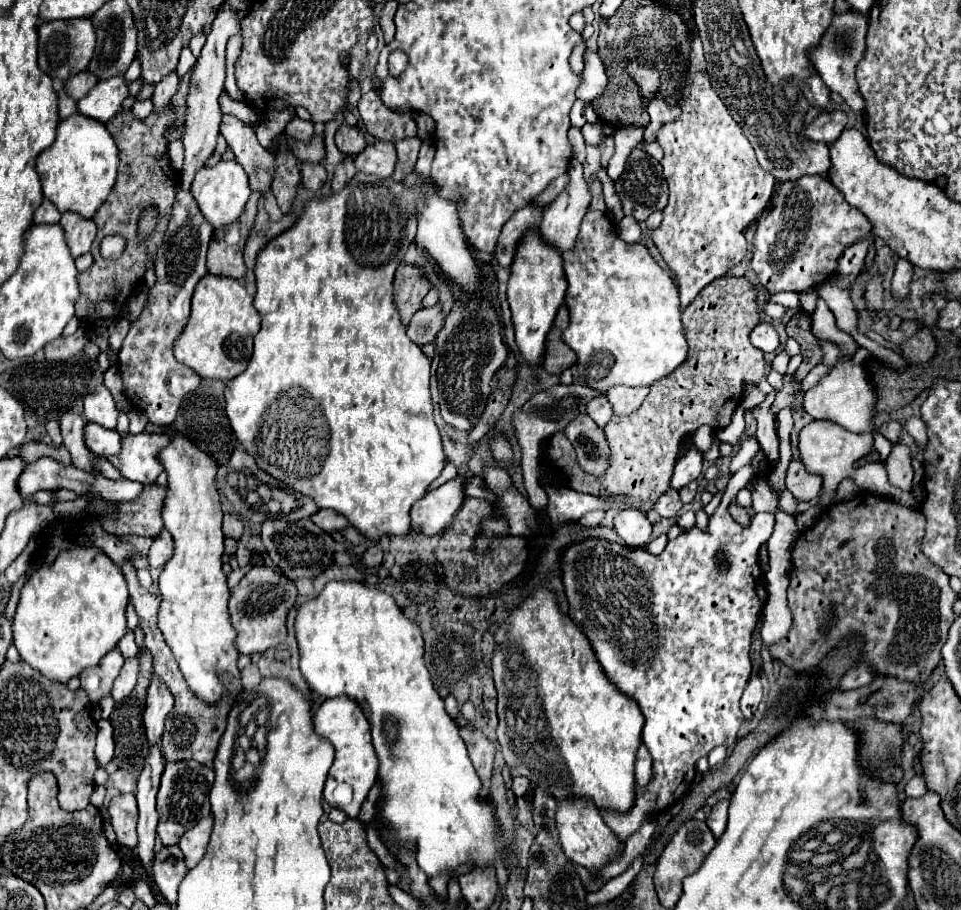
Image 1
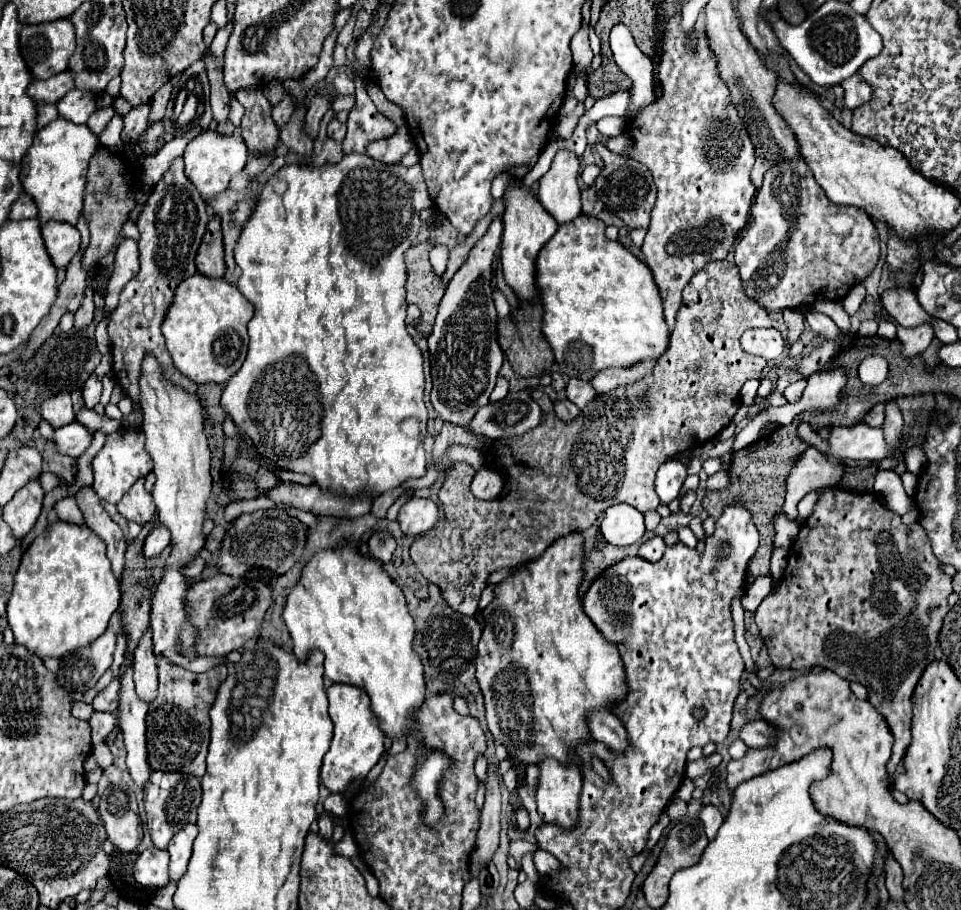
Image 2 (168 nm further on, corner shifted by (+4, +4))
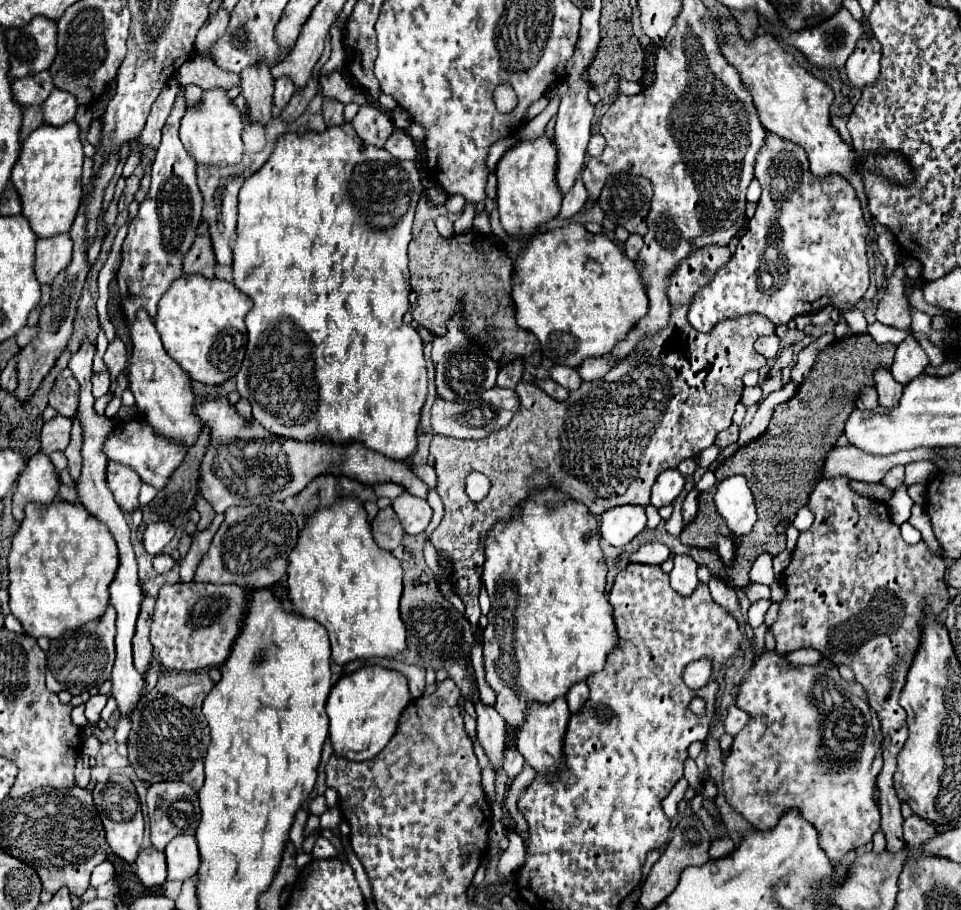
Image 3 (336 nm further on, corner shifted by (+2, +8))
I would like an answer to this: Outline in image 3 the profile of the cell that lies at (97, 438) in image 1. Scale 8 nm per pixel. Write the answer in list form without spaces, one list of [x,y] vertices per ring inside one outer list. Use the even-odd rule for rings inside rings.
[[[61,414],[51,418],[41,430],[41,452],[47,454],[47,456],[51,456],[57,450],[63,452],[67,448],[67,444],[69,444],[71,428],[73,428],[71,418],[65,418]]]

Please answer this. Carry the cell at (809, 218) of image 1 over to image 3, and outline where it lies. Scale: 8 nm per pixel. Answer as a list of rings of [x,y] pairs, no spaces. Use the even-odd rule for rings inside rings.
[[[767,132],[767,138],[765,138],[765,146],[763,150],[759,152],[759,158],[755,162],[755,178],[759,180],[761,188],[763,188],[763,194],[761,194],[761,200],[757,204],[757,210],[755,210],[755,216],[747,222],[747,230],[745,234],[741,236],[739,240],[739,246],[731,258],[731,262],[723,268],[719,268],[719,272],[715,274],[715,278],[709,282],[709,286],[705,286],[701,292],[695,294],[693,302],[691,302],[691,308],[689,308],[689,322],[691,326],[695,326],[699,332],[709,332],[717,322],[725,320],[725,318],[737,318],[741,314],[751,314],[751,312],[757,312],[757,314],[763,314],[767,318],[771,318],[771,322],[775,324],[787,324],[791,318],[799,316],[799,314],[815,314],[819,310],[823,310],[825,306],[829,304],[835,304],[847,312],[843,312],[847,324],[851,326],[853,332],[857,334],[865,334],[867,332],[867,320],[863,316],[861,310],[851,310],[851,304],[855,304],[857,300],[863,298],[865,290],[869,288],[869,262],[867,262],[867,234],[869,234],[869,226],[863,218],[863,210],[861,210],[861,202],[857,200],[855,196],[855,188],[843,180],[843,178],[815,178],[811,172],[809,172],[809,160],[807,160],[807,154],[793,142],[787,142],[771,132]]]

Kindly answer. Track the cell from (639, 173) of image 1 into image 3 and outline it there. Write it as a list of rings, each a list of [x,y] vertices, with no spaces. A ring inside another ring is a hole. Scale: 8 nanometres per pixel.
[[[629,172],[611,174],[601,190],[599,204],[603,212],[629,232],[647,232],[647,214],[653,200],[653,186],[643,176]]]

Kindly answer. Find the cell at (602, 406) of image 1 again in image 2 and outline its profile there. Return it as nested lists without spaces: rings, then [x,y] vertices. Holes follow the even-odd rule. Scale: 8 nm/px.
[[[571,378],[567,382],[565,390],[567,390],[567,398],[573,404],[577,404],[579,408],[585,408],[597,396],[597,392],[593,390],[593,386],[589,382],[585,382],[585,380],[579,380],[579,378]]]

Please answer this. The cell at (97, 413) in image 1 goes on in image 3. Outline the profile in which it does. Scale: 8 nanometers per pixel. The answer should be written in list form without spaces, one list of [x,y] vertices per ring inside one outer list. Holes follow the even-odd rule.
[[[109,368],[93,374],[93,396],[99,398],[109,392]]]

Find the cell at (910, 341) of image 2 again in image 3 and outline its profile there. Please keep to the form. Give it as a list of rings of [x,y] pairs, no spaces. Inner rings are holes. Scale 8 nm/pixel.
[[[909,332],[909,336],[897,346],[895,360],[893,360],[893,366],[891,366],[891,374],[893,374],[893,378],[897,382],[907,384],[915,376],[923,374],[923,370],[925,370],[927,364],[929,364],[929,360],[927,360],[921,344]]]

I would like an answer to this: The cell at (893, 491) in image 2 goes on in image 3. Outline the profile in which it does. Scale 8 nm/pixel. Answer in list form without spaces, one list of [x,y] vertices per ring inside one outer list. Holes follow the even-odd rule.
[[[913,504],[913,508],[911,508],[911,518],[909,518],[909,524],[921,532],[921,538],[923,538],[923,542],[927,544],[927,548],[929,548],[933,554],[937,554],[937,556],[943,556],[943,550],[941,550],[941,546],[939,546],[937,538],[933,536],[931,522],[929,522],[929,516],[927,516],[927,512],[925,512],[923,504]]]

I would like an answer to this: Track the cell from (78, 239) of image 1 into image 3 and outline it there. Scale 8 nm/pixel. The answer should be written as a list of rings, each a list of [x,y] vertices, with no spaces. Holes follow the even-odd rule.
[[[67,232],[37,240],[35,272],[41,284],[51,284],[55,276],[71,264],[73,240]]]

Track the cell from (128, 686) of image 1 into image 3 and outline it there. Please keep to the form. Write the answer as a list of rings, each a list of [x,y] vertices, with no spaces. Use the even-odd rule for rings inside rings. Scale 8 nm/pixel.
[[[95,694],[85,702],[85,716],[89,722],[97,722],[101,716],[101,710],[105,708],[109,696],[107,694]]]

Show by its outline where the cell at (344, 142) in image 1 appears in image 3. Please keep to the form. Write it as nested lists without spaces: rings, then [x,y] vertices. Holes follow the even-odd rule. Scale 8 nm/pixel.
[[[335,100],[325,102],[325,106],[323,106],[323,120],[325,120],[327,126],[341,126],[341,124],[345,124],[345,120],[343,120],[343,104],[335,102]]]

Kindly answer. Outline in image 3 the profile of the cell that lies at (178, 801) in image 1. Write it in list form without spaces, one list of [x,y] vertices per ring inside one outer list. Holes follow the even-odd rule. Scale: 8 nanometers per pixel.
[[[157,782],[147,790],[147,808],[149,808],[149,826],[151,826],[151,842],[157,850],[165,850],[165,846],[179,834],[195,834],[199,824],[199,798],[197,792],[185,782]]]

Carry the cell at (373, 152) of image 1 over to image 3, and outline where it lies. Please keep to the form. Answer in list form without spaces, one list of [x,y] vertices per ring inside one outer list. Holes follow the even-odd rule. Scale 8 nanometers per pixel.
[[[395,130],[385,142],[385,150],[397,160],[413,160],[415,158],[415,144],[405,130]]]

